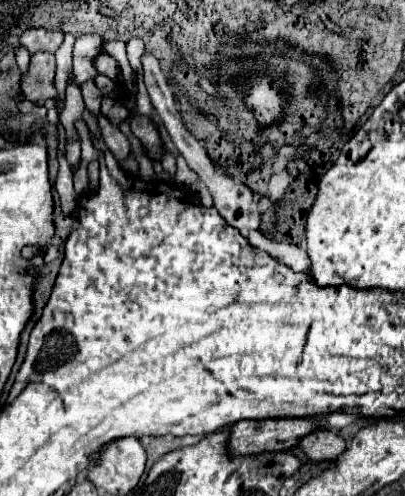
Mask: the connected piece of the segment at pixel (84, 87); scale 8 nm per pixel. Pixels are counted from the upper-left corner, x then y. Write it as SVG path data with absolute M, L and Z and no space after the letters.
M92 79L83 83L80 88L86 108L91 112L92 116L97 119L101 115L102 95L99 89Z

